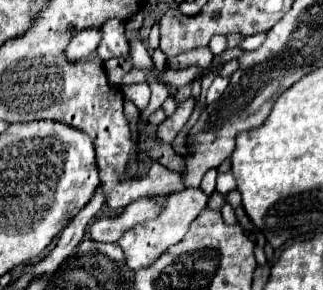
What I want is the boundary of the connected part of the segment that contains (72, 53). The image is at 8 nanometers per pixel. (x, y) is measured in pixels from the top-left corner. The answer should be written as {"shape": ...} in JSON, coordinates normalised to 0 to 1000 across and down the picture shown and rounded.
{"shape":[[[307,97],[251,103],[251,110],[220,138],[220,152],[207,159],[201,186],[207,186],[207,200],[214,200],[220,214],[251,207],[251,200],[276,193],[282,179],[294,179],[300,159],[307,159],[307,145],[313,145],[313,103],[307,103]]]}

